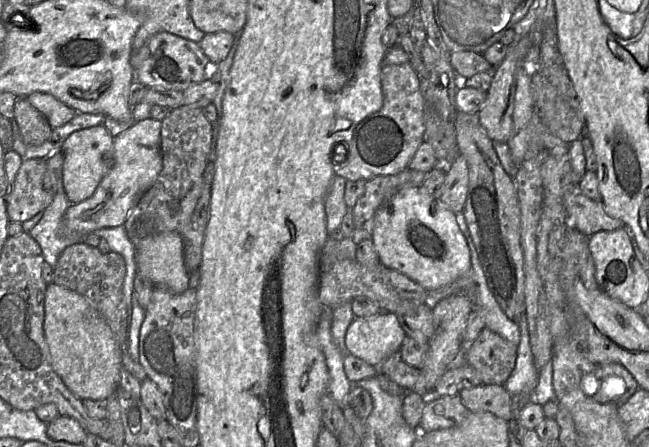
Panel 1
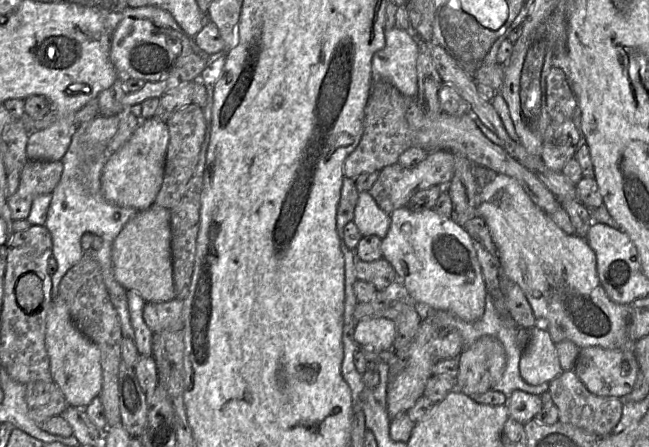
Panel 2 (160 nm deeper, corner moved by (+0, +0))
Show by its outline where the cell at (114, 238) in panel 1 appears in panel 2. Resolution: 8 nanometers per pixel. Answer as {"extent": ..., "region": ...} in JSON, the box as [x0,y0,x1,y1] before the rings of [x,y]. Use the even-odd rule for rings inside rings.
{"extent":[44,124,136,340],"region":[[[78,124],[72,136],[69,148],[60,160],[63,165],[62,175],[57,186],[53,190],[51,202],[47,211],[44,226],[48,229],[52,239],[52,257],[57,261],[57,270],[52,277],[52,298],[59,294],[59,285],[66,272],[77,264],[84,254],[81,246],[81,237],[84,233],[90,232],[99,235],[103,239],[99,250],[86,250],[99,263],[104,284],[107,288],[110,300],[117,312],[123,338],[134,340],[135,333],[130,322],[126,289],[122,287],[114,277],[112,264],[112,245],[122,230],[123,226],[136,213],[136,209],[120,207],[105,199],[101,191],[101,174],[108,159],[107,152],[103,156],[95,157],[91,162],[85,163],[81,159],[80,137],[87,124]],[[119,214],[120,217],[114,217]]]}

